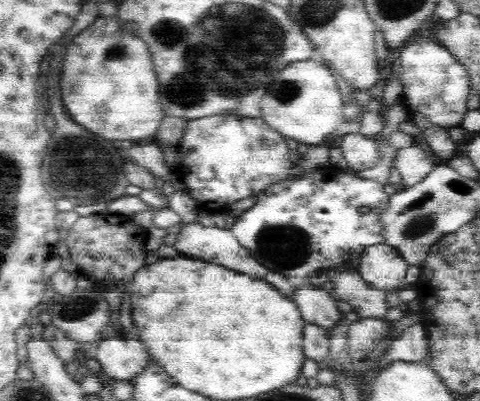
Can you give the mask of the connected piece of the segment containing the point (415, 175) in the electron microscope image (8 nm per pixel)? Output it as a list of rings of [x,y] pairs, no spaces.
[[[417,142],[413,146],[397,149],[394,167],[401,174],[401,187],[410,187],[420,183],[433,170],[434,165],[422,144]]]

